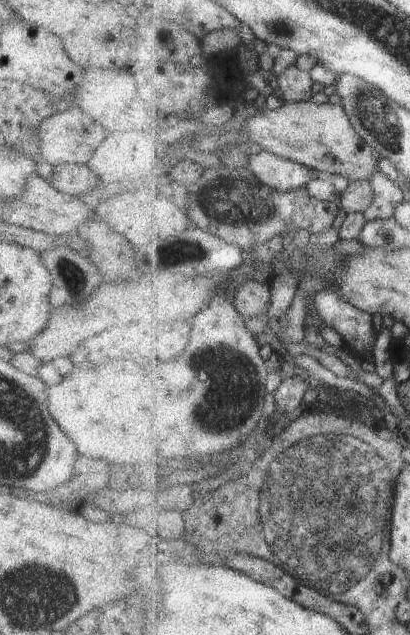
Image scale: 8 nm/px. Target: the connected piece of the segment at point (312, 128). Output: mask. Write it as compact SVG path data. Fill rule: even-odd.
M313 101L301 103L284 103L284 106L259 113L257 117L249 119L248 135L252 141L259 143L262 148L285 160L295 161L305 165L313 171L326 175L346 176L350 181L370 181L379 171L378 157L373 149L359 136L350 121L349 115L343 104L317 104Z

